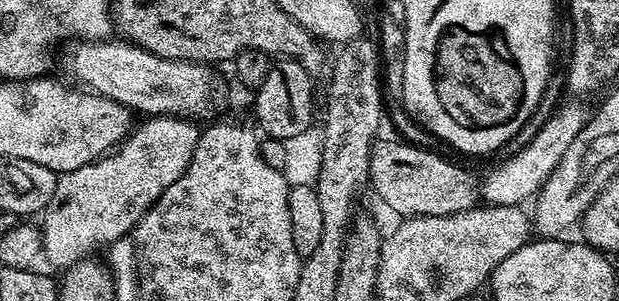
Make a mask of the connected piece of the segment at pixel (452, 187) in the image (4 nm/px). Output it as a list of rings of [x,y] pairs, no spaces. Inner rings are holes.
[[[380,138],[371,148],[369,161],[370,190],[379,194],[380,201],[389,210],[396,211],[399,217],[452,215],[468,211],[480,202],[481,191],[477,179],[465,168],[442,159],[442,154],[395,139]]]

